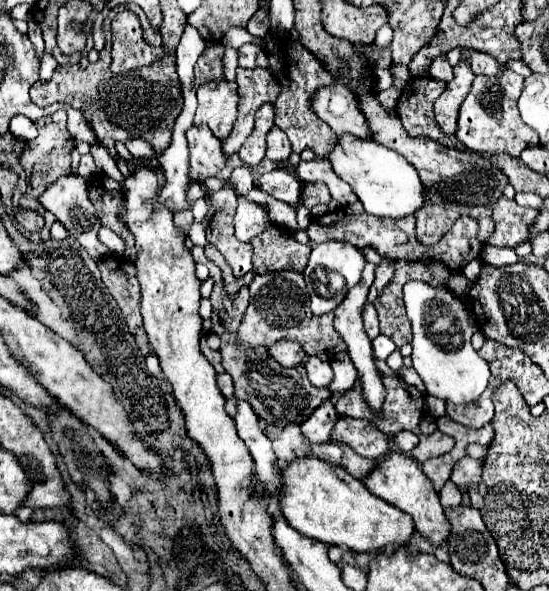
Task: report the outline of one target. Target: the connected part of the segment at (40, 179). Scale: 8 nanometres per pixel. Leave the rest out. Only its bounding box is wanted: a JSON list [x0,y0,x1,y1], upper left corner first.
[19,110,74,242]

